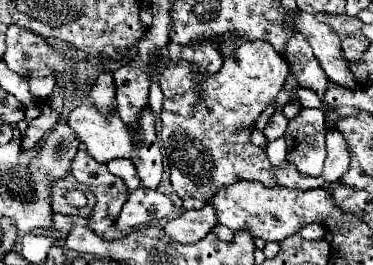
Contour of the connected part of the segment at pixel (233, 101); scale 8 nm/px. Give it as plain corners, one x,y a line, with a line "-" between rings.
260,39
236,47
214,75
200,75
198,65
190,61
168,61
160,73
164,93
160,139
168,157
170,183
180,199
194,197
206,203
220,187
236,181
260,181
266,187
286,185
288,189
312,189
334,183
346,173
350,153
346,153
346,141
336,129
326,133
326,161
318,177
302,175
290,161
284,161
282,167
274,167
266,151
250,141
254,121
262,109
276,99
286,77
286,61
270,43

